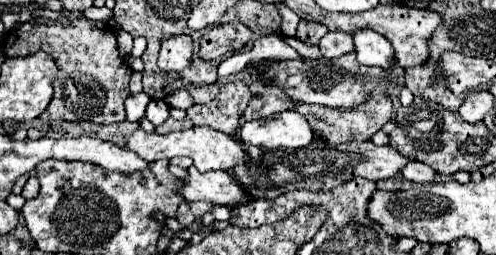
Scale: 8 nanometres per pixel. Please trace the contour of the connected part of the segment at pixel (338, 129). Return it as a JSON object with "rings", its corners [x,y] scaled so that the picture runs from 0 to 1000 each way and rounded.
{"rings":[[[754,369],[754,384],[746,384],[746,400],[738,400],[738,416],[722,416],[714,431],[673,431],[673,424],[657,424],[645,408],[609,408],[597,424],[621,471],[629,510],[641,510],[649,525],[649,541],[661,541],[661,565],[746,549],[790,463],[790,392],[774,369]]]}

